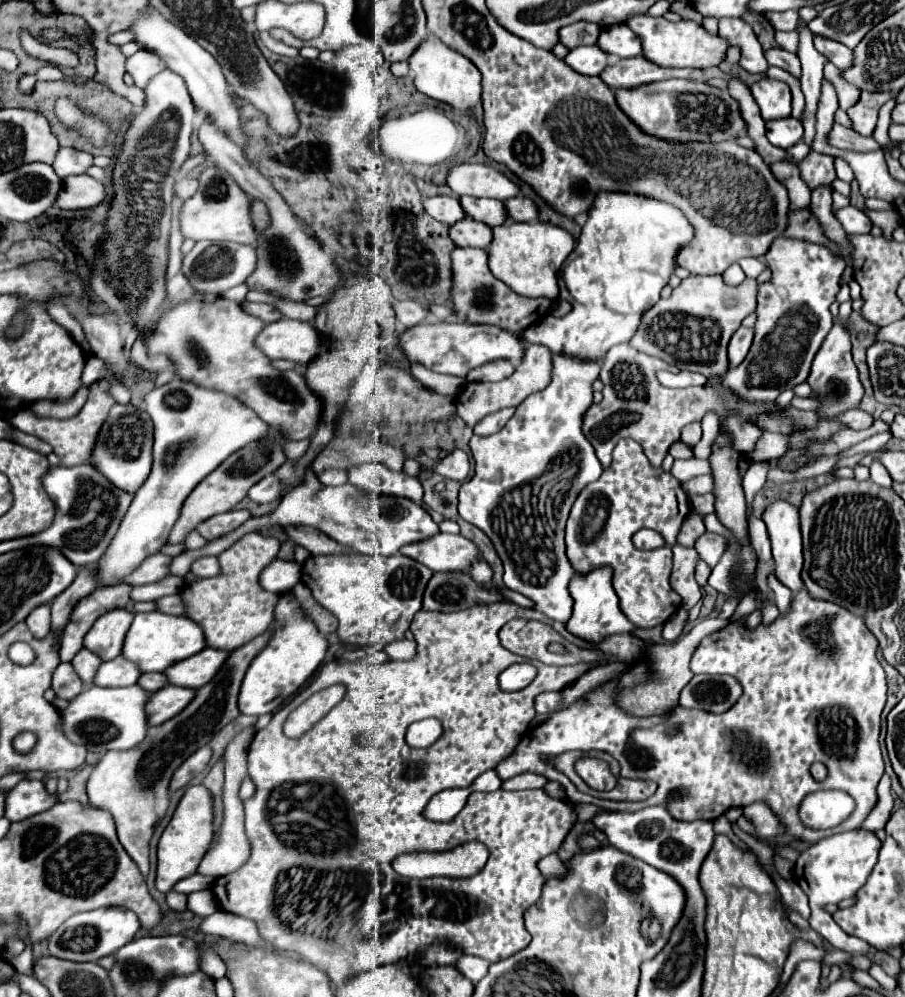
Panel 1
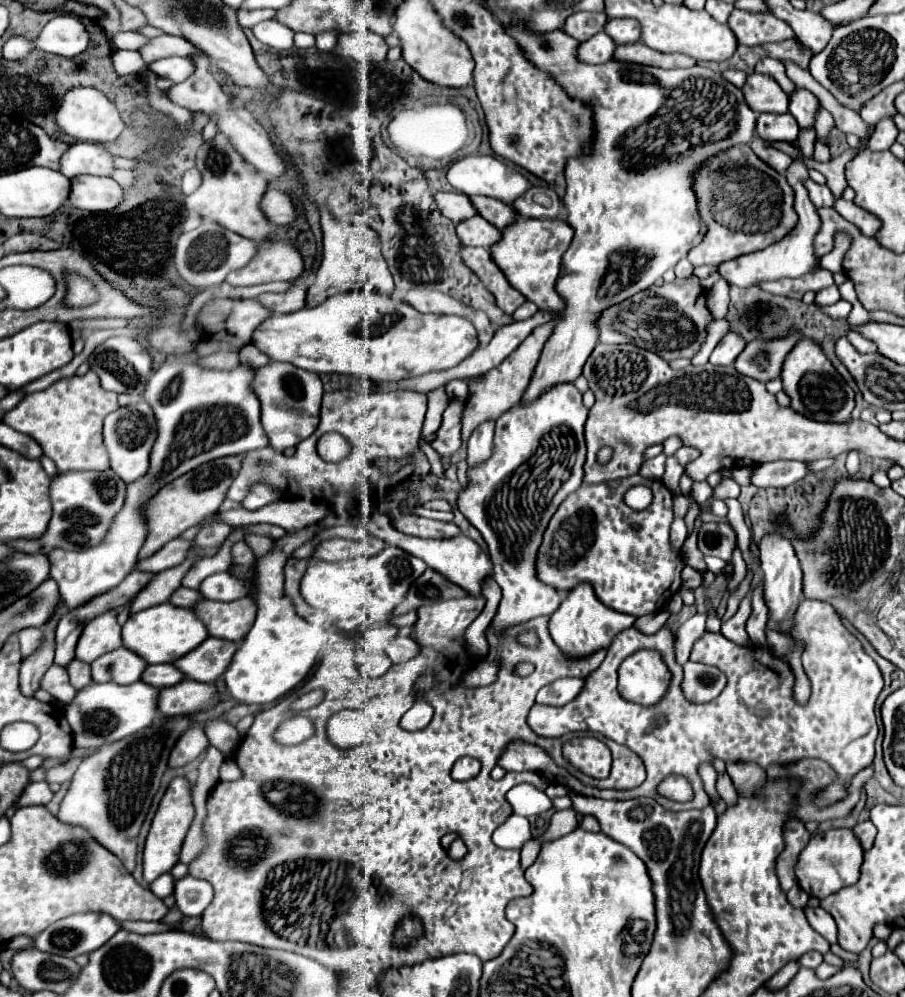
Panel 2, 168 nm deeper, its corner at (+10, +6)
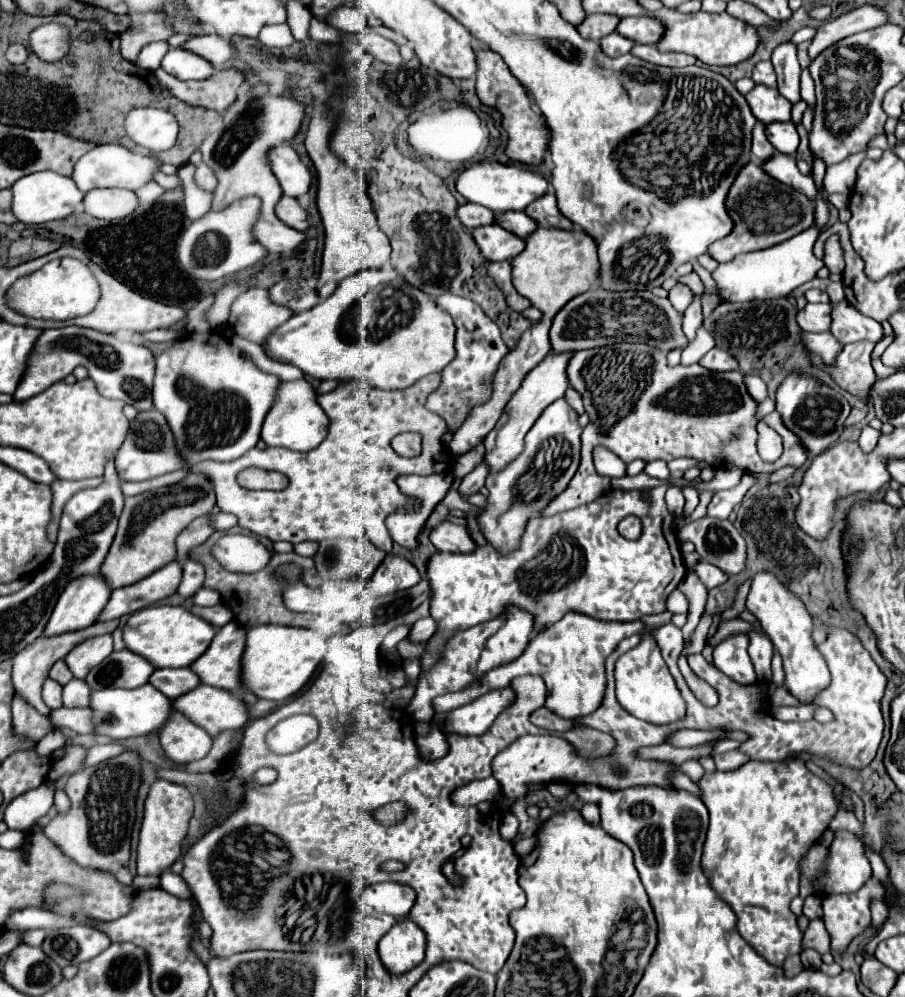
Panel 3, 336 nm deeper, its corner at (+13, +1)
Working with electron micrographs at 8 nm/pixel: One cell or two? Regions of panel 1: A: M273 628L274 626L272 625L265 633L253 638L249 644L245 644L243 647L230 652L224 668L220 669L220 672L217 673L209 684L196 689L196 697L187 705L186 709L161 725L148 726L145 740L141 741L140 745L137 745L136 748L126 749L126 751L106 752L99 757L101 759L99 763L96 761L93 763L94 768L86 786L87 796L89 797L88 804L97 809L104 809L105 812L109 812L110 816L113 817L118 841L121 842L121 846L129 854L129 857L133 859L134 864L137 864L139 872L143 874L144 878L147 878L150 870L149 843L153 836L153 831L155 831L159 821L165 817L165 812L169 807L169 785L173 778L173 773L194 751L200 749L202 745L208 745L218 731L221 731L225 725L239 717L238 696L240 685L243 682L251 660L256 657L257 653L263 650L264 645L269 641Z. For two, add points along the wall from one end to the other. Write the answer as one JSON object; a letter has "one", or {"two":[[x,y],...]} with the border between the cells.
{"A":"one"}

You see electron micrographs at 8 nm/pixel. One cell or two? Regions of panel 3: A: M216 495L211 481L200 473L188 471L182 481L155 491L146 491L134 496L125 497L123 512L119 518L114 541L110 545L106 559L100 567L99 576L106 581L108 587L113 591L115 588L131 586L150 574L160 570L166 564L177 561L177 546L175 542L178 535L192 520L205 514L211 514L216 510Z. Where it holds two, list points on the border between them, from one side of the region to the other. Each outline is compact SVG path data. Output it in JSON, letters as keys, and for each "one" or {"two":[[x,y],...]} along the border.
{"A":"one"}

